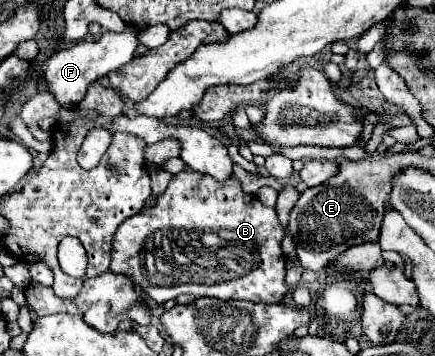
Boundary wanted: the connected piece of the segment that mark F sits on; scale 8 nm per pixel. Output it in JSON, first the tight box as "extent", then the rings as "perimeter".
{"extent":[36,25,140,109],"perimeter":[[[130,25],[118,33],[106,31],[106,33],[102,33],[102,37],[98,41],[82,41],[68,49],[56,51],[46,61],[40,61],[40,63],[36,61],[36,73],[38,73],[38,77],[46,79],[50,93],[56,97],[60,107],[70,109],[70,107],[74,107],[74,103],[78,103],[78,99],[82,99],[82,95],[86,93],[86,87],[90,83],[94,83],[100,77],[106,77],[108,71],[126,65],[134,57],[136,47],[140,45],[138,37],[140,37],[140,29],[130,27]]]}

